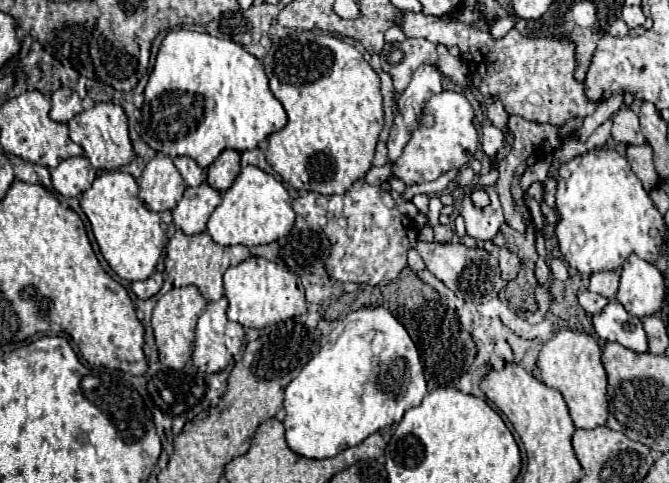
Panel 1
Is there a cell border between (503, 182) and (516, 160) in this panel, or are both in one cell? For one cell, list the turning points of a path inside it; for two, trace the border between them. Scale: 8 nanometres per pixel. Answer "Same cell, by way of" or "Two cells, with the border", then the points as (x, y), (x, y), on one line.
Same cell, by way of (509, 171)

